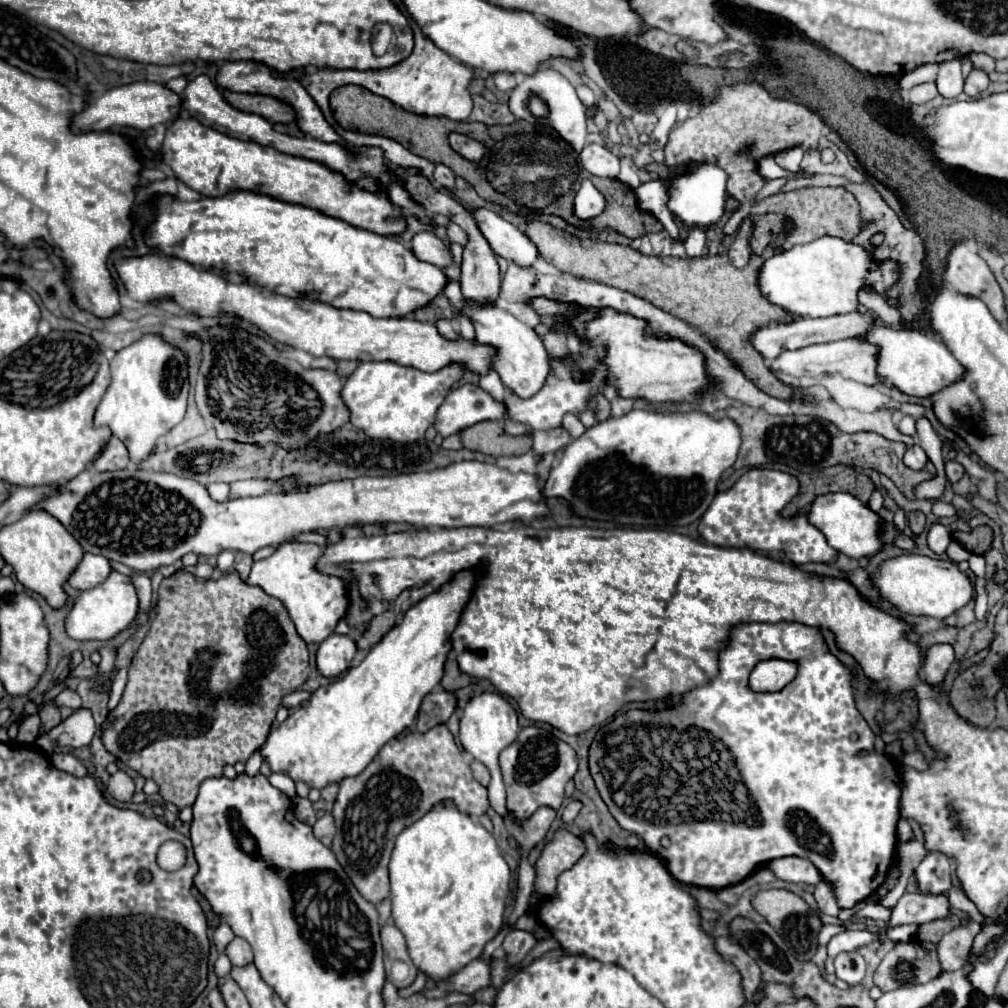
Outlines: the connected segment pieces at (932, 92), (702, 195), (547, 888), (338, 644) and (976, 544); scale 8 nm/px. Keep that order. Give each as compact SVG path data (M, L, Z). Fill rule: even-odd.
M934 82L914 86L914 88L908 92L908 100L910 100L910 104L914 104L914 106L926 104L926 102L930 102L930 100L936 98L936 96L938 96L938 92L936 92L936 84L934 84Z
M700 164L694 172L682 174L674 180L670 180L668 186L668 208L670 212L680 218L684 224L696 224L696 226L708 226L716 224L724 216L724 202L726 202L726 172L714 164Z
M560 828L552 842L542 850L542 856L536 864L536 892L552 898L556 892L558 876L570 870L586 854L586 844L582 838L574 836L566 828Z
M340 634L328 636L316 652L316 664L320 674L326 678L340 676L350 668L354 654L356 654L356 644L348 636Z
M980 526L980 528L972 530L970 534L966 534L966 532L956 534L956 540L962 542L966 550L970 550L974 554L984 554L992 544L992 530L988 526Z

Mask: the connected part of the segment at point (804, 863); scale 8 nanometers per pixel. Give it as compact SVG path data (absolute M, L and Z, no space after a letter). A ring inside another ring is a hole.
M784 856L778 860L772 860L770 870L776 874L776 878L786 882L800 882L800 884L812 884L816 886L822 880L822 874L810 860L802 860L800 856Z

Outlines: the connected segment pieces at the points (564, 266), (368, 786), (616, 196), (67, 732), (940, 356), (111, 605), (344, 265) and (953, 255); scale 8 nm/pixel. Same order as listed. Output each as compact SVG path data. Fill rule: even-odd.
M532 220L528 224L526 236L536 244L540 256L558 270L626 290L686 320L688 324L694 324L694 328L716 342L760 390L774 398L802 402L802 398L796 396L796 390L790 384L784 384L778 376L774 376L774 372L770 372L762 356L758 356L758 352L754 352L754 346L750 344L750 336L758 328L766 328L770 322L794 320L788 312L782 312L782 308L770 304L770 300L766 300L758 288L758 268L762 268L762 264L770 258L768 248L762 256L750 256L748 266L738 270L730 264L726 254L686 260L644 256L620 244L578 240L576 236L570 236L564 230L552 228L550 224L538 220Z
M444 724L428 732L410 732L390 740L364 772L340 782L332 810L336 834L330 848L352 884L370 904L380 904L390 896L388 862L396 836L444 800L452 800L468 816L482 816L490 808L488 790L474 780L454 736Z
M590 176L590 180L608 200L606 212L590 222L590 230L598 232L610 228L626 238L638 238L648 234L646 226L642 224L646 220L642 212L636 210L636 194L630 186L622 184L620 180L598 178L598 176Z
M80 706L58 726L48 730L46 734L40 734L36 738L36 746L46 756L50 756L56 746L70 746L70 748L88 746L94 732L96 732L96 724L94 724L92 712L88 708Z
M874 326L864 338L880 348L878 374L882 376L884 384L894 386L904 394L930 398L934 396L934 392L948 388L950 384L954 384L954 380L958 380L958 376L962 376L962 364L958 364L946 344L932 334L924 334L920 330L896 330Z
M112 572L108 576L108 580L92 590L84 590L70 614L66 616L66 632L70 638L74 640L100 640L100 642L108 642L112 638L116 638L120 632L124 632L138 616L140 608L140 600L134 588L134 582L130 576L124 576L120 572Z
M230 192L200 202L184 202L164 196L158 204L156 222L146 232L146 240L168 256L186 260L194 266L226 268L228 272L244 274L250 282L270 286L282 296L310 296L310 300L318 300L320 304L354 308L356 312L368 312L378 318L402 318L416 312L442 294L450 282L438 266L418 260L414 252L396 238L378 236L316 210L278 202L254 192Z
M958 242L952 248L948 256L948 268L944 272L944 284L952 292L962 292L964 296L978 296L978 300L982 300L990 308L990 314L998 322L1006 324L1002 288L998 288L998 282L990 272L988 264L978 256L972 246Z

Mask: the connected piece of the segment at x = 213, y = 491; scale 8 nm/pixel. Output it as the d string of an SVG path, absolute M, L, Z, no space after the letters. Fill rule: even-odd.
M216 482L216 484L208 486L208 492L214 500L226 500L228 494L230 494L230 486L224 484L224 482Z

